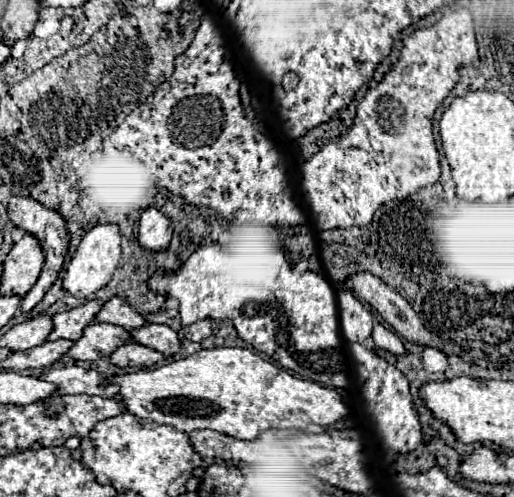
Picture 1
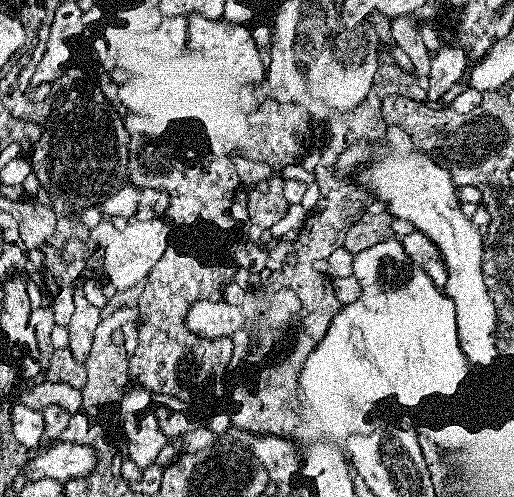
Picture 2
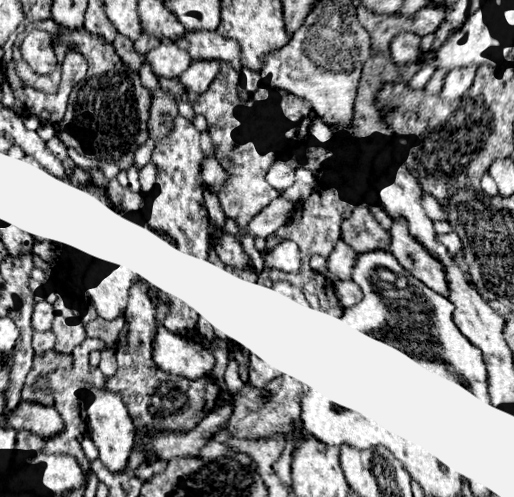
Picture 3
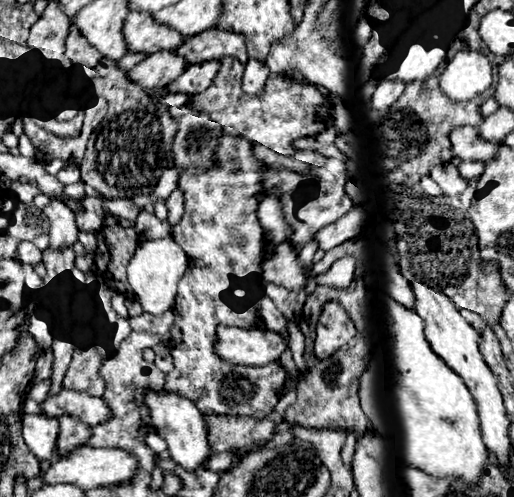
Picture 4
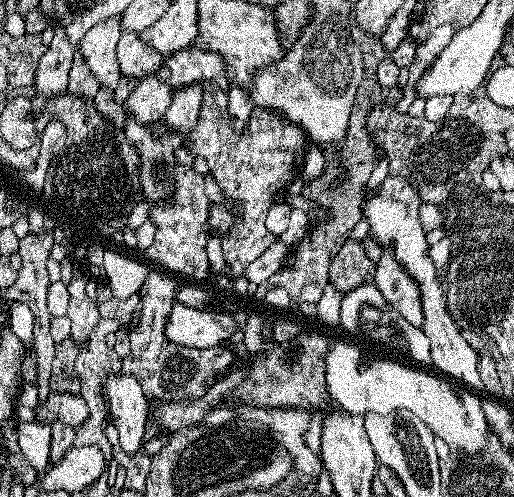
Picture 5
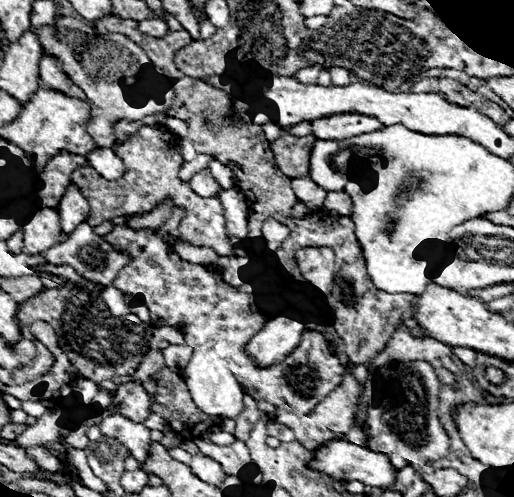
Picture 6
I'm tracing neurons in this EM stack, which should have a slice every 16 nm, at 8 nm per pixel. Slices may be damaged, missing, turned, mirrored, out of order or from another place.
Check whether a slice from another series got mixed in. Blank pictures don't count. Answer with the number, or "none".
1

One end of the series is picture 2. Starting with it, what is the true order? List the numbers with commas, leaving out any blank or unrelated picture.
2, 6, 4, 5, 3

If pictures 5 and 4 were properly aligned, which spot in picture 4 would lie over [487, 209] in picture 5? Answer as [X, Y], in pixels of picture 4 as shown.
[426, 207]

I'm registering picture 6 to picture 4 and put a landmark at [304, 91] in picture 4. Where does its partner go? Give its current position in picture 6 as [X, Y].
[142, 133]

